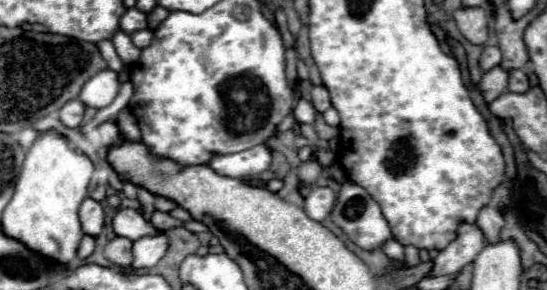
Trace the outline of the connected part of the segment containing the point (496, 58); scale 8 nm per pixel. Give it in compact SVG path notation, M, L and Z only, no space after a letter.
M484 47L480 55L480 69L490 71L500 65L500 49L498 47Z

